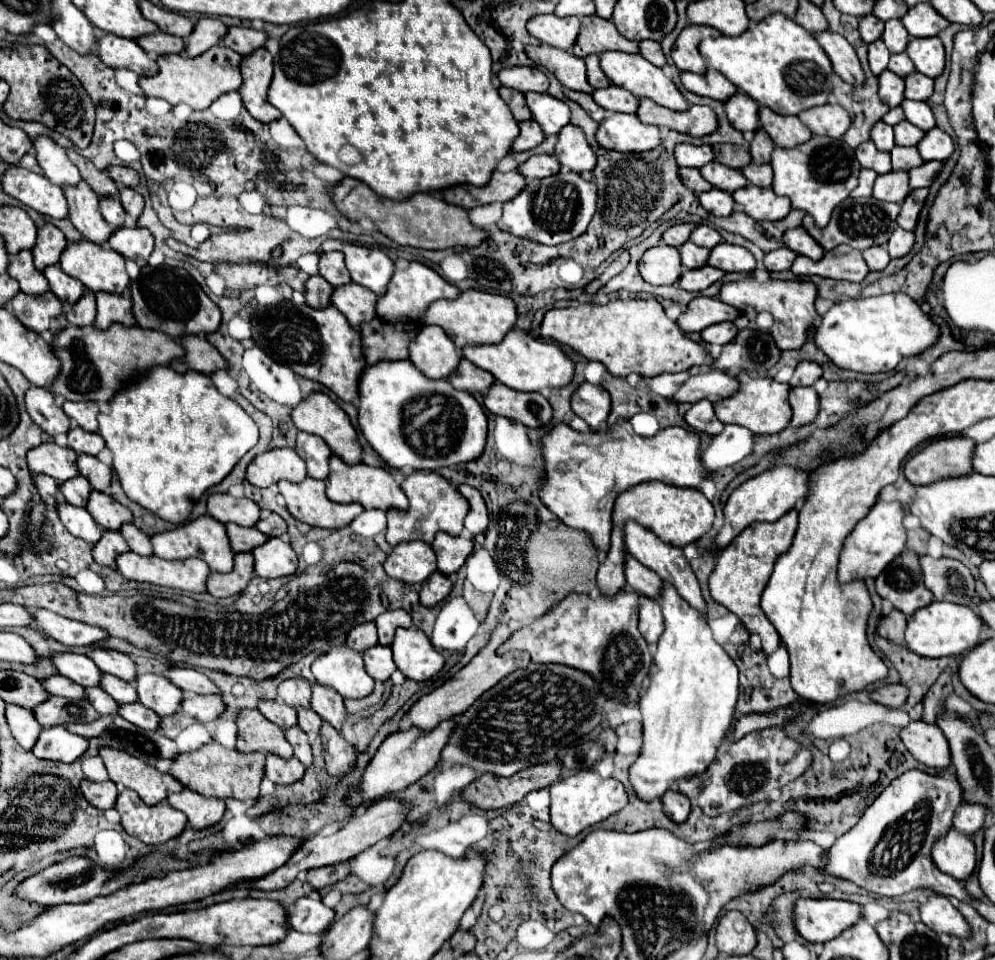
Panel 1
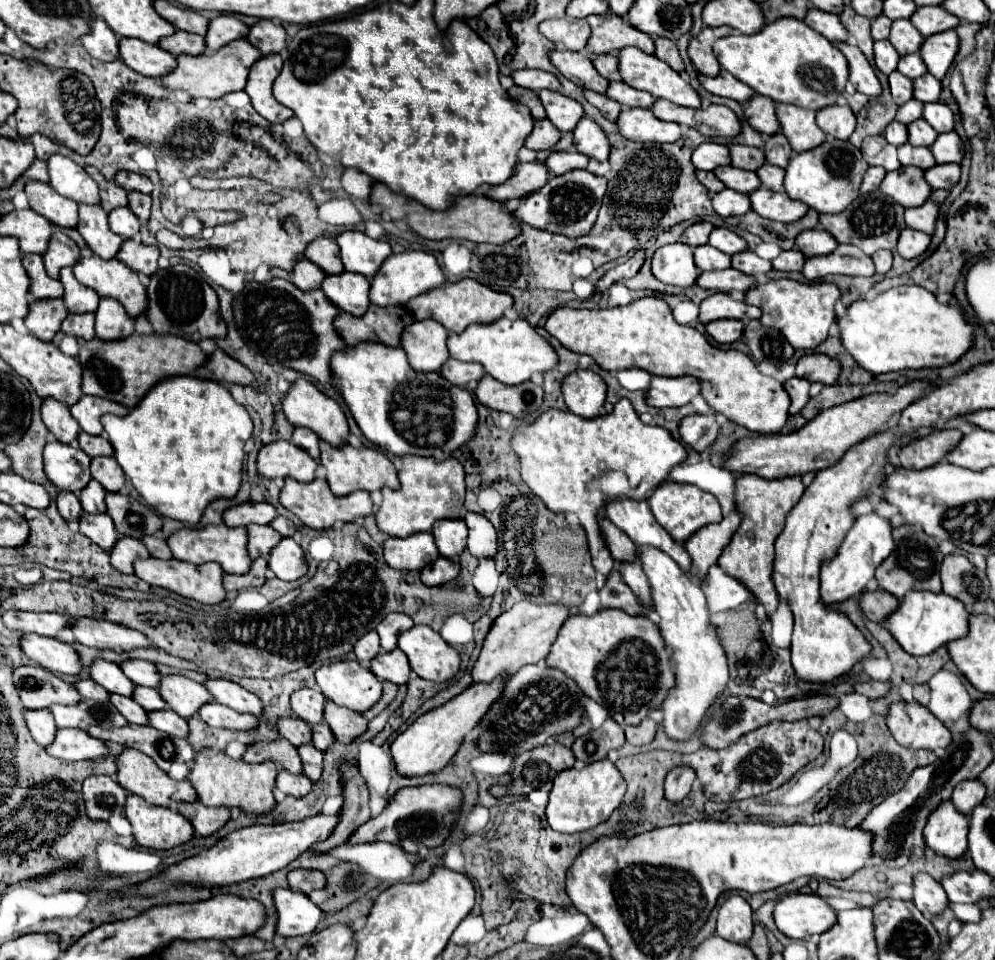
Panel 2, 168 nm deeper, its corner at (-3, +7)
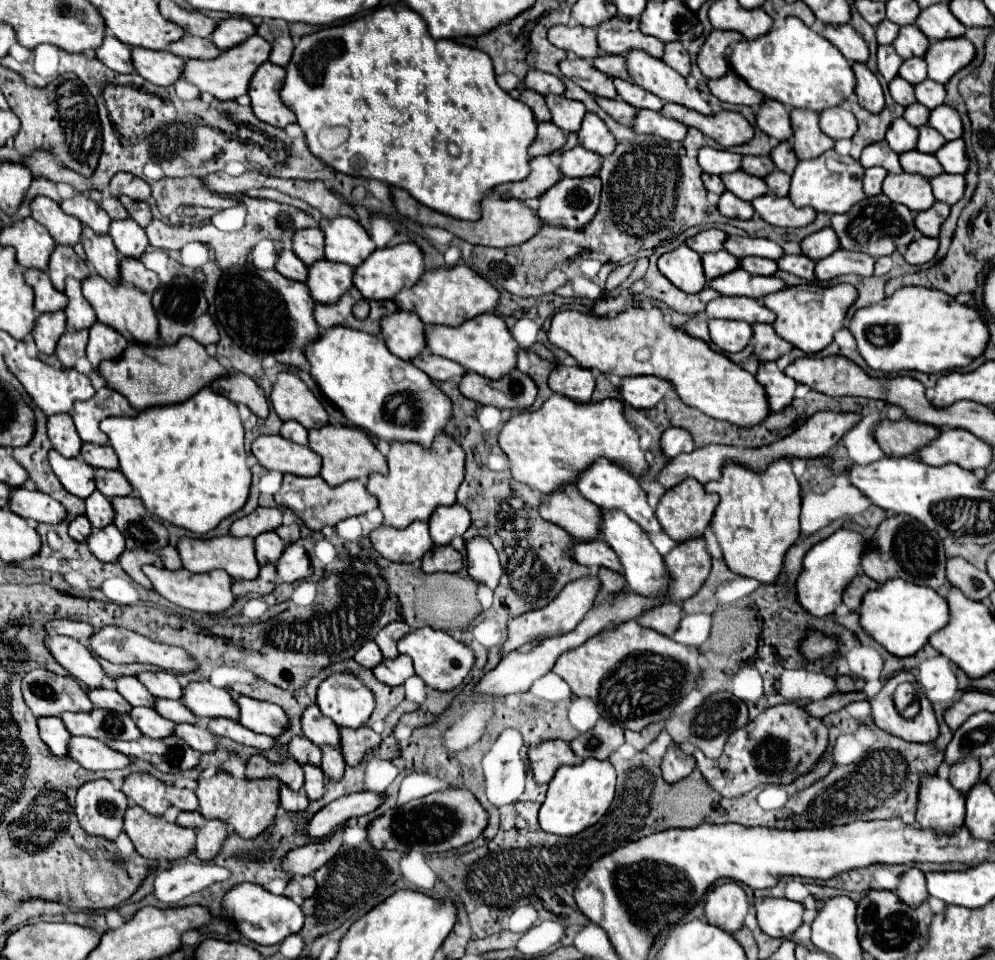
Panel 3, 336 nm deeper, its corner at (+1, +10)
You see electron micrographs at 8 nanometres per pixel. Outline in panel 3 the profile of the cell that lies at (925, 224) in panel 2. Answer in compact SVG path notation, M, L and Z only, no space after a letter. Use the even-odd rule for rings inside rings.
M936 201L928 211L922 211L916 215L916 229L922 231L926 237L938 237L940 225L948 219L950 207L946 203Z

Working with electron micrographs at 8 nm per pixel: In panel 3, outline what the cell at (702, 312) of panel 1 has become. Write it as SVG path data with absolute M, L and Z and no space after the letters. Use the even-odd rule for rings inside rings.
M718 297L706 307L708 317L712 319L740 319L750 325L754 323L774 323L776 315L764 307L758 299L750 297Z

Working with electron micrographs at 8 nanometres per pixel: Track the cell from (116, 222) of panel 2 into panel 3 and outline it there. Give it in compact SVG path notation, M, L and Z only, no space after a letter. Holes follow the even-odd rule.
M132 219L112 221L110 237L112 237L118 253L128 259L140 259L144 249L148 247L148 237L146 237L144 229L138 223L134 223Z

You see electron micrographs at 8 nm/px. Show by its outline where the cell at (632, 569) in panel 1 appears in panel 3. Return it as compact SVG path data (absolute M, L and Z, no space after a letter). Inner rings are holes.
M574 485L546 495L540 501L540 517L556 523L576 539L592 539L598 535L600 509L584 499Z

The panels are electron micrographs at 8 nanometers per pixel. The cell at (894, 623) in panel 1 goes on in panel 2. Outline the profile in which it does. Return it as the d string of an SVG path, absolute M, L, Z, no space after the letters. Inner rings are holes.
M866 590L860 600L860 606L872 622L882 624L898 608L898 598L894 598L884 590Z

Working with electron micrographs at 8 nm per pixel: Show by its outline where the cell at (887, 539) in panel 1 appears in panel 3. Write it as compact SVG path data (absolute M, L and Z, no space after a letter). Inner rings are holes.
M838 529L828 539L816 543L804 555L802 573L796 579L796 601L814 617L826 617L834 613L834 609L842 603L842 593L848 581L860 573L860 559L868 547L870 541L866 537L848 529Z

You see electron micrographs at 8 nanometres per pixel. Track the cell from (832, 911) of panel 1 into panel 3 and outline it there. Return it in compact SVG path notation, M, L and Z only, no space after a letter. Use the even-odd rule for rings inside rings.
M766 897L760 903L754 903L758 927L770 937L792 935L802 925L804 907L796 901Z

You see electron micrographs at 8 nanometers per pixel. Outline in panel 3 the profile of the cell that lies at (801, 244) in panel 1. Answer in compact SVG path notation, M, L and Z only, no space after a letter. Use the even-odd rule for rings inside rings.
M832 227L816 231L802 241L802 253L814 261L820 261L820 259L832 255L836 249L840 249L840 245L838 245L838 239L836 239L836 233L832 231Z

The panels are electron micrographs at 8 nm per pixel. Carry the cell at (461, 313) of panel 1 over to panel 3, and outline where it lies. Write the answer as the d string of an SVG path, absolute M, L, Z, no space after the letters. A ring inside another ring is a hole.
M460 263L452 269L428 269L414 287L400 291L394 297L394 303L402 311L416 313L424 325L460 325L480 313L492 311L498 297L500 293L486 279L476 275L468 265Z

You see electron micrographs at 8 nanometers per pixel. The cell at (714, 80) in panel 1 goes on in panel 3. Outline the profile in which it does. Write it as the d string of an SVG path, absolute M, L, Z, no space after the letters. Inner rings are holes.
M732 71L720 79L708 81L708 87L712 95L716 95L720 101L726 101L726 103L758 107L764 101L764 95L760 95L760 91L748 87L748 83L744 83L744 79L740 79Z

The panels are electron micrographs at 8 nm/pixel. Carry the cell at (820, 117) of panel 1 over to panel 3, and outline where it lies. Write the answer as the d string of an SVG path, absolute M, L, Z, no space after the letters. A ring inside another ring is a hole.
M832 107L820 113L820 129L836 139L852 139L852 135L856 133L856 117L850 109L846 107Z

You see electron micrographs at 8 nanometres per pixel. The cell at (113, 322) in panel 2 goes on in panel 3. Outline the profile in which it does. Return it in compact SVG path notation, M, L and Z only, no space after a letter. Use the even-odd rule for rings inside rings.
M94 323L94 327L90 329L90 341L86 347L86 357L92 365L92 371L98 373L98 363L106 361L106 359L116 359L118 355L124 353L124 349L128 347L128 341L114 329Z

